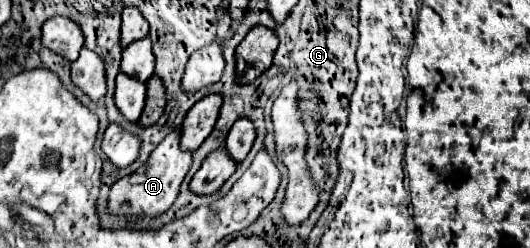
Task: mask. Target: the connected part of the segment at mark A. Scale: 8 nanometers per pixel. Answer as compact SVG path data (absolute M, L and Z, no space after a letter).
M174 129L150 153L148 161L140 169L122 177L112 185L108 209L112 213L146 213L146 215L158 215L168 211L178 197L180 183L184 181L190 165L192 165L192 151L180 149L180 129Z

